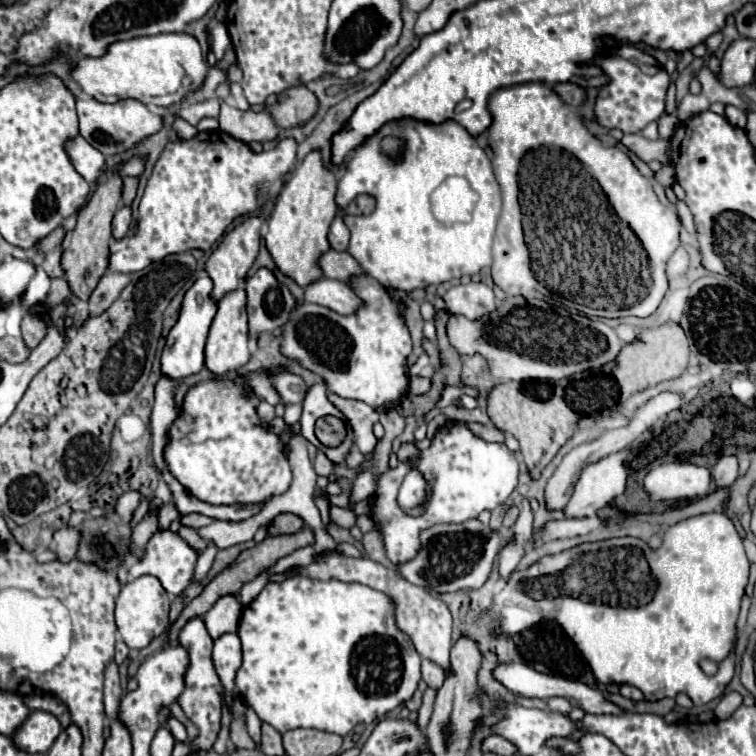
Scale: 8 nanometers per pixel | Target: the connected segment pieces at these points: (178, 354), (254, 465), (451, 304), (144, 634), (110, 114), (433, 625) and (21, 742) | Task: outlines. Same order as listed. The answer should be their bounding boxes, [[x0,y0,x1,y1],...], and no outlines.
[[162,277,218,379],[164,375,292,505],[446,283,496,319],[116,575,170,649],[76,99,162,155],[300,551,452,673],[12,711,62,753]]

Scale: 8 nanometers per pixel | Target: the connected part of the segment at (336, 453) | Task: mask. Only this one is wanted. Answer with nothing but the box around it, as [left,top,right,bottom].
[326,431,352,463]

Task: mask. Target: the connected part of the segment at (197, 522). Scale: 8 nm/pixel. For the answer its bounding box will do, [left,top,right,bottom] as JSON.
[182,513,214,529]

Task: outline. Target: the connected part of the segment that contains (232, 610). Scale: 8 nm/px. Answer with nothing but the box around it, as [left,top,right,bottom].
[204,595,242,639]

